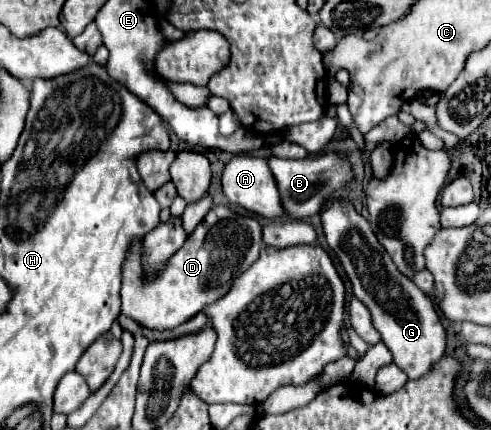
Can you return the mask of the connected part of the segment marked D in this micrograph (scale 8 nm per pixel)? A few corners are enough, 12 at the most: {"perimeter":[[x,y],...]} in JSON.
{"perimeter":[[217,205],[157,279],[139,241],[121,313],[175,329],[255,263],[261,225]]}

